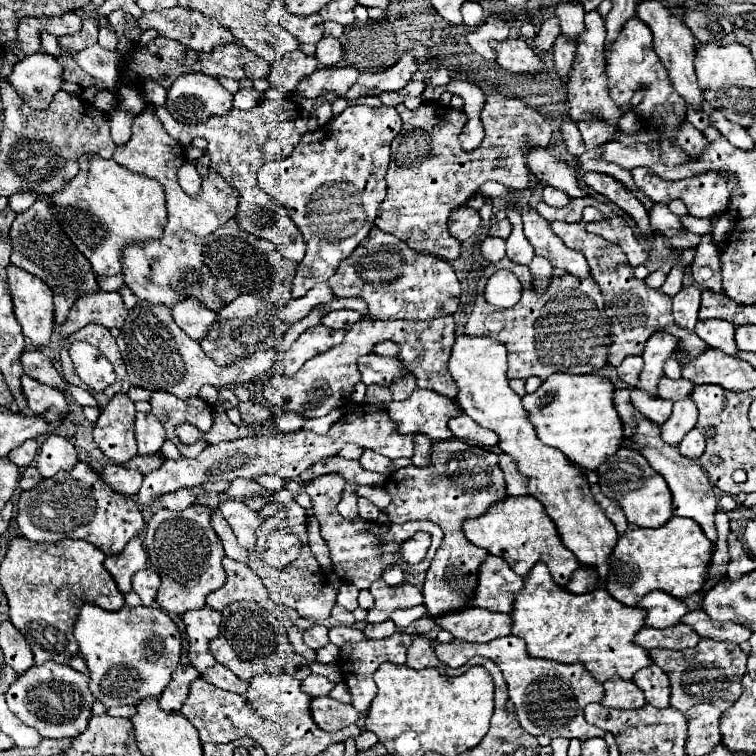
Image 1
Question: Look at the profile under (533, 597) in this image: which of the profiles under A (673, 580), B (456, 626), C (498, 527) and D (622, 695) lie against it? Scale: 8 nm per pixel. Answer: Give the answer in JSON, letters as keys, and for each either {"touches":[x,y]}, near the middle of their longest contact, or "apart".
{"A":{"touches":[617,599]},"B":{"touches":[511,622]},"C":{"touches":[547,570]},"D":{"touches":[619,676]}}

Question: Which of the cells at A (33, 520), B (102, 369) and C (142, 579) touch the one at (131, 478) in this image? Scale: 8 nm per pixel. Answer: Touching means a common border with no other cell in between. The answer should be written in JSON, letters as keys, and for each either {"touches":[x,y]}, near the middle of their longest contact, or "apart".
{"A":{"touches":[112,488]},"B":"apart","C":"apart"}

